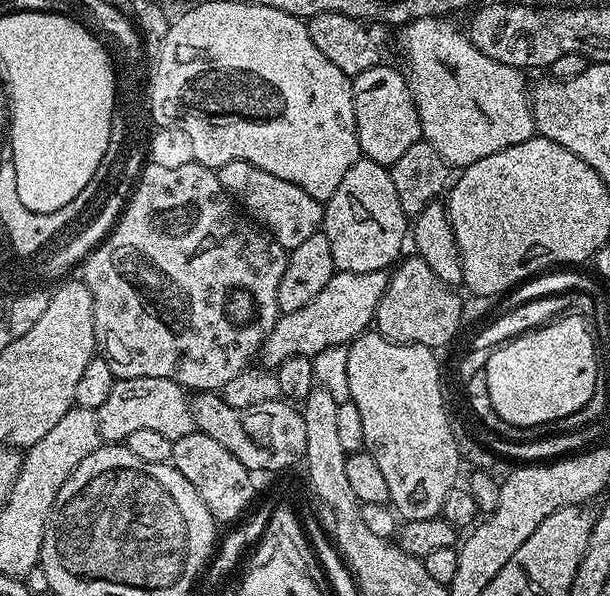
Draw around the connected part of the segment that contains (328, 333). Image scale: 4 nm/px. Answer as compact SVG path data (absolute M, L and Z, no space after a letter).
M337 271L323 290L307 301L303 309L295 309L278 314L277 324L263 341L259 359L266 368L276 369L287 357L307 355L314 357L332 346L348 345L359 335L366 334L365 327L377 317L377 306L389 284L389 275L385 271L375 273L347 273Z

